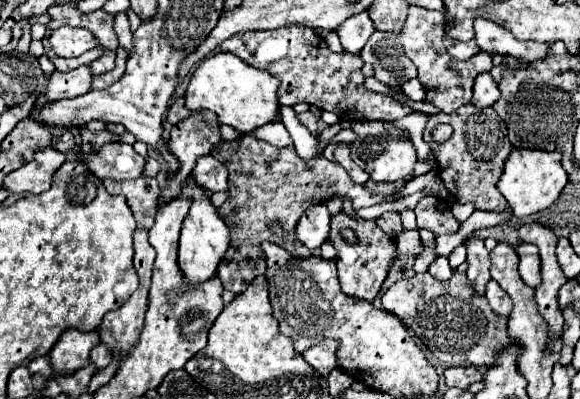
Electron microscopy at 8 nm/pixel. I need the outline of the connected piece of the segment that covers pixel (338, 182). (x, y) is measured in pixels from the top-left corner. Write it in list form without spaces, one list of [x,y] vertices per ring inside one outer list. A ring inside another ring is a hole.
[[[339,123],[325,127],[319,133],[319,155],[313,159],[301,159],[295,151],[295,147],[273,147],[265,141],[259,141],[251,135],[243,135],[235,141],[221,141],[213,149],[213,157],[225,163],[229,171],[229,199],[217,209],[221,219],[231,231],[231,243],[229,249],[223,257],[223,261],[217,267],[219,279],[225,289],[233,293],[243,293],[247,285],[259,277],[265,275],[265,257],[261,253],[261,243],[263,241],[273,241],[281,243],[281,247],[295,251],[295,241],[293,239],[279,239],[273,233],[269,233],[267,225],[269,221],[279,221],[285,225],[285,229],[291,233],[295,221],[301,217],[301,213],[311,207],[313,203],[325,203],[331,197],[349,197],[353,209],[361,207],[371,207],[381,201],[391,201],[395,197],[411,195],[415,191],[433,191],[441,193],[441,197],[447,197],[449,193],[445,191],[445,185],[441,185],[441,177],[437,171],[429,171],[421,177],[413,177],[407,181],[407,187],[401,189],[401,193],[395,193],[391,197],[381,197],[381,195],[371,195],[365,191],[363,185],[353,185],[349,181],[349,175],[345,169],[329,159],[323,157],[323,149],[331,143],[331,139],[339,133]]]

